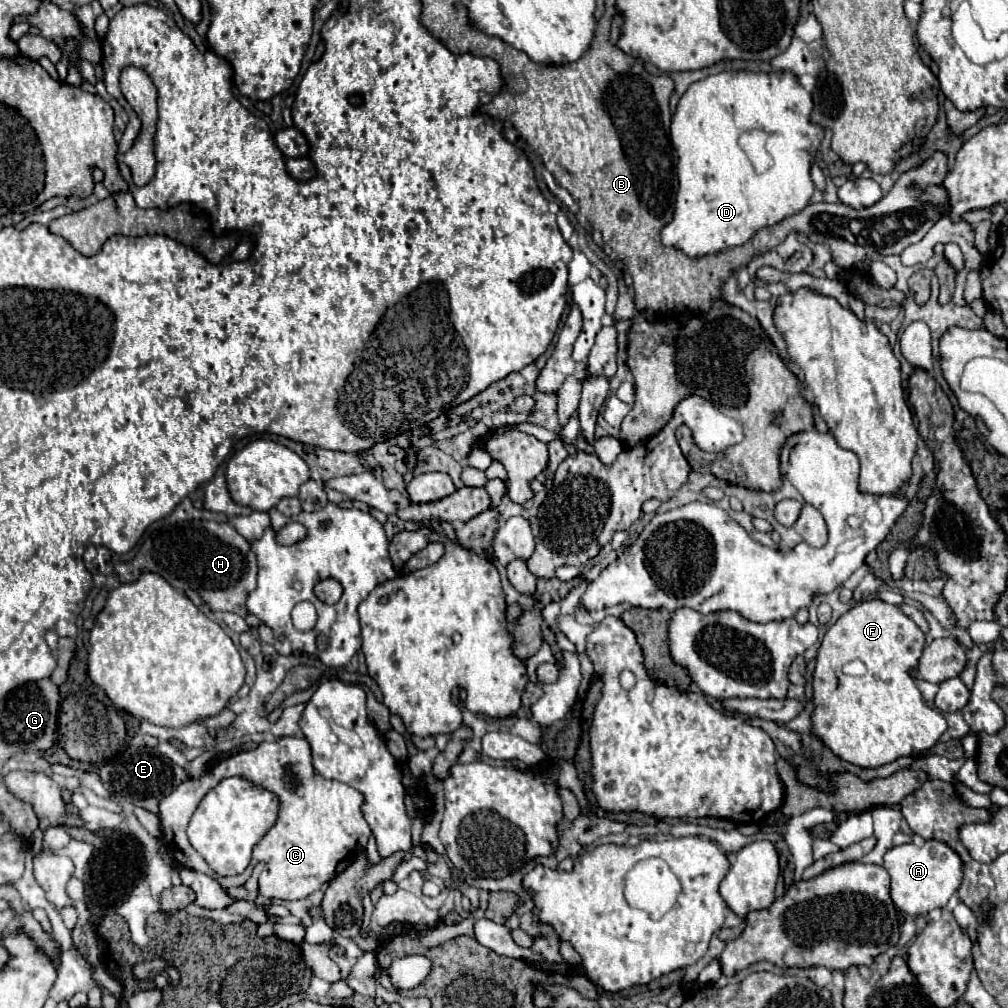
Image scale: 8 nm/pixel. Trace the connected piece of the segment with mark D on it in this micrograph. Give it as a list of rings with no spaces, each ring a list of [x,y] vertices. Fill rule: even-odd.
[[[723,71],[709,75],[683,93],[677,103],[671,121],[671,143],[677,151],[677,203],[673,221],[661,231],[661,243],[665,247],[677,247],[689,257],[717,255],[725,249],[747,243],[759,229],[771,227],[781,219],[803,211],[815,191],[811,181],[811,165],[823,141],[823,129],[809,121],[813,109],[811,95],[799,85],[797,77],[789,71],[771,73],[747,73],[747,71]],[[749,131],[765,131],[769,135],[781,135],[781,147],[775,149],[773,163],[763,173],[757,173],[745,151],[739,147],[739,135]]]

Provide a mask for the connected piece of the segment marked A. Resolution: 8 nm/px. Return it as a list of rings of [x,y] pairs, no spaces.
[[[935,839],[925,841],[923,847],[907,843],[889,849],[883,867],[891,875],[891,899],[895,907],[911,917],[927,915],[933,909],[945,907],[963,879],[963,863],[959,855],[951,847],[937,843]]]

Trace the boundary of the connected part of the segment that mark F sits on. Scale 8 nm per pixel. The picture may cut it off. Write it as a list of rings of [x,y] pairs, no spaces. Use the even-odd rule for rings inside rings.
[[[873,599],[873,601],[863,601],[853,609],[849,609],[825,633],[815,657],[817,659],[813,671],[815,709],[811,713],[811,723],[813,723],[811,733],[819,737],[825,743],[825,747],[829,747],[839,759],[863,769],[877,769],[899,757],[911,757],[917,755],[917,751],[925,751],[925,747],[933,747],[945,733],[947,721],[937,709],[929,707],[921,699],[915,679],[911,677],[911,671],[917,667],[923,649],[925,649],[923,631],[909,617],[905,617],[895,605],[883,603],[881,599]],[[853,659],[861,659],[867,665],[867,673],[863,677],[851,677],[841,673],[841,665]]]

